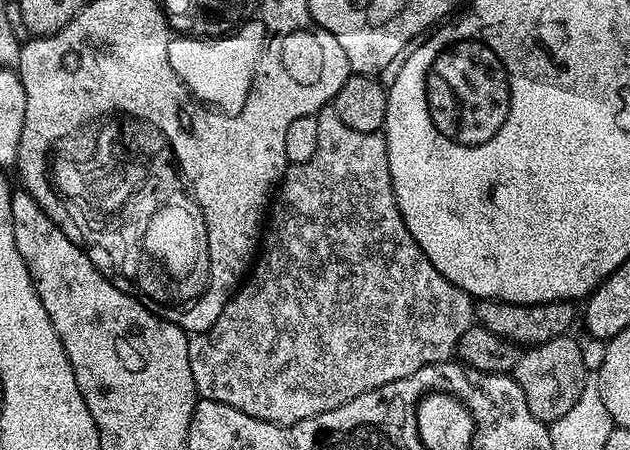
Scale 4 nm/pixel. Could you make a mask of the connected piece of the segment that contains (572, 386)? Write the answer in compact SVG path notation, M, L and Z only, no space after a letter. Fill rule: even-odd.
M566 335L526 348L511 376L519 383L531 415L540 421L552 423L566 415L575 406L579 395L583 395L586 374L584 351L577 346L573 335Z

